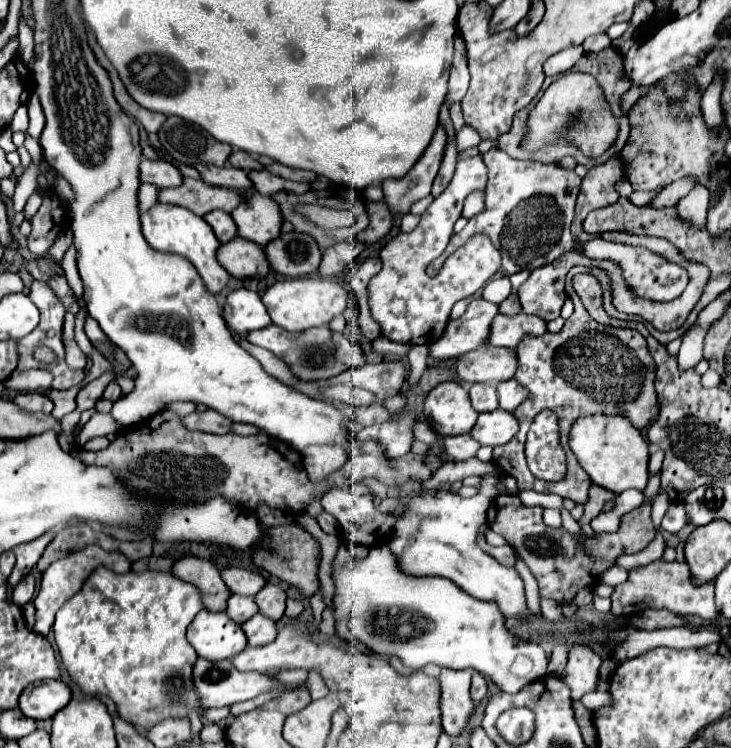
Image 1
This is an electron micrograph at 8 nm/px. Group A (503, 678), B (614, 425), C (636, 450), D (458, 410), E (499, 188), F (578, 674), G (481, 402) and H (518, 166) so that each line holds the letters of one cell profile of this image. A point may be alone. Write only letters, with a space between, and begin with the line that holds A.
A
B C
D
E H
F
G

